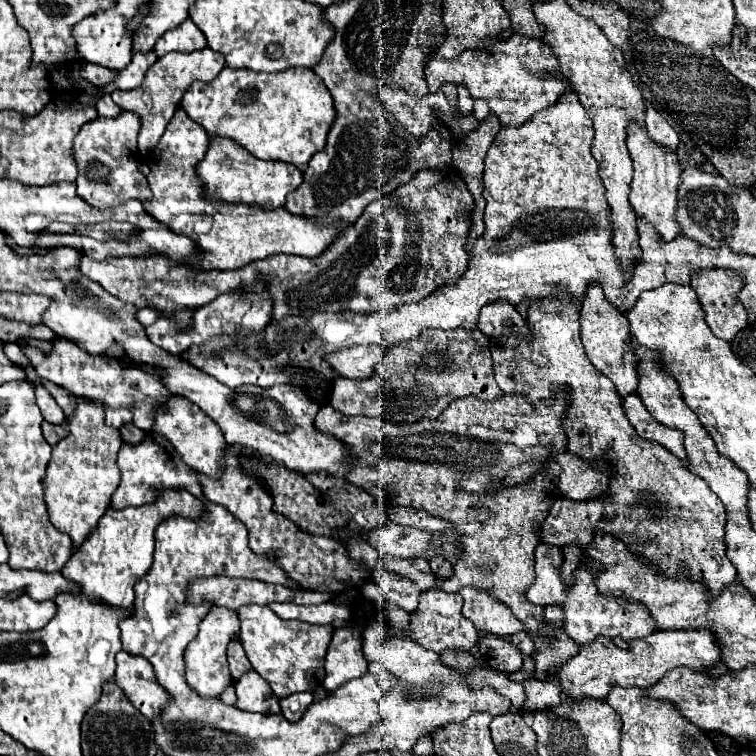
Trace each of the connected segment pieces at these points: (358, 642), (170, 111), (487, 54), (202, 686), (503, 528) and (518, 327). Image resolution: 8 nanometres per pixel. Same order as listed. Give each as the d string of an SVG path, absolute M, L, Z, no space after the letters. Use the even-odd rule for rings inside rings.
M336 630L326 652L326 678L323 687L336 690L352 678L360 678L368 670L368 660L362 654L362 638L352 630Z
M204 48L200 52L190 52L190 54L178 54L178 52L170 52L162 58L158 58L154 62L154 66L146 72L144 82L136 88L136 90L116 90L112 92L112 100L122 108L128 110L132 114L138 114L142 118L142 130L138 134L138 150L140 154L150 152L158 140L162 138L168 122L172 120L174 112L178 110L178 100L180 96L190 88L190 84L194 80L202 80L202 82L210 82L214 80L220 70L224 68L224 58L222 54Z
M512 34L506 42L496 42L490 50L467 50L452 60L434 58L424 70L428 90L440 90L442 84L452 82L456 86L466 86L472 98L482 98L488 102L490 112L498 116L502 126L522 126L538 110L552 106L562 94L574 92L570 82L558 74L558 62L550 54L550 46L542 38L530 38L524 34Z
M214 606L214 610L208 612L208 616L200 622L200 632L194 642L186 648L186 680L188 684L204 698L216 698L230 682L230 670L226 662L226 646L232 640L234 634L240 630L238 614L232 610L222 610L222 606Z
M560 390L548 402L536 402L536 404L530 404L524 396L512 396L512 394L504 394L494 402L460 398L452 402L438 420L422 420L416 424L388 424L370 416L342 416L330 404L320 406L314 420L314 426L318 426L318 430L326 434L334 434L334 438L350 446L350 454L354 454L354 466L350 468L350 474L346 474L348 482L364 490L372 490L374 486L386 488L386 498L390 502L402 504L408 508L422 508L454 524L452 528L458 534L462 554L454 564L454 574L450 578L438 578L436 574L432 574L429 562L424 558L412 560L382 556L378 568L412 580L420 590L442 588L446 592L458 592L464 586L476 586L492 592L518 618L522 618L526 632L534 638L536 642L536 652L532 654L536 662L534 678L538 680L548 678L548 672L552 666L560 666L560 662L566 662L570 656L578 652L578 646L574 644L572 638L564 634L564 630L558 630L554 640L542 638L538 632L544 628L544 608L534 606L524 598L524 592L534 582L534 548L540 542L534 532L536 522L542 522L546 518L552 498L558 496L558 491L555 486L546 486L552 482L550 478L546 478L544 472L538 472L532 478L532 482L522 486L500 486L500 480L508 474L510 466L524 464L530 460L546 462L546 460L552 460L558 452L566 450L568 438L564 434L564 428L560 426L566 410L568 410L568 394Z
M492 302L488 306L482 308L480 312L480 322L478 328L486 334L486 336L522 336L526 340L532 338L528 322L516 312L516 306L512 306L510 302Z

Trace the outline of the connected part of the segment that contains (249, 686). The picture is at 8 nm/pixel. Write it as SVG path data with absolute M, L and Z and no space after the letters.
M246 672L236 686L236 708L244 712L260 712L260 714L280 714L278 698L274 696L270 684L256 672Z

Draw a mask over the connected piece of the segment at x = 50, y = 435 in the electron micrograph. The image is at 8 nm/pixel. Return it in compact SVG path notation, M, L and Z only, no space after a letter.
M44 422L44 424L42 424L42 432L44 432L46 442L48 442L50 446L54 446L54 444L58 444L58 442L66 436L66 426L64 426L64 424L62 424L62 426L54 426L54 424Z

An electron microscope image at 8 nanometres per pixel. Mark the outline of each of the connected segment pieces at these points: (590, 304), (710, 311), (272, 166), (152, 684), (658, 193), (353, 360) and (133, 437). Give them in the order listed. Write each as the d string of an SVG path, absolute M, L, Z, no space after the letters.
M590 284L584 294L580 308L580 338L590 362L614 382L618 394L622 398L634 394L638 386L638 370L636 370L634 352L630 348L630 322L626 314L622 314L606 300L604 290L598 284Z
M722 268L700 270L690 276L690 286L694 288L700 300L706 324L718 338L732 340L746 326L746 310L742 302L738 302L738 292L742 290L742 276L730 274L730 270L722 270Z
M212 138L212 144L202 162L196 166L198 180L202 182L202 196L208 202L246 204L260 208L284 206L286 196L302 184L302 172L288 162L266 162L254 158L238 142L228 138Z
M124 650L116 656L116 684L124 690L130 702L148 718L160 716L160 708L166 706L170 696L162 690L154 678L154 670L146 658L132 656Z
M638 124L628 126L628 150L634 162L634 178L630 184L630 204L638 218L646 218L660 238L664 242L674 240L678 234L682 234L678 222L676 222L676 206L678 206L678 186L680 186L680 164L678 156L670 150L664 150L664 146L656 146L646 128L640 128Z
M354 346L334 352L326 356L326 360L344 378L368 378L382 356L384 350L380 350L378 346Z
M130 422L130 426L120 428L120 432L122 432L122 440L124 440L124 442L140 442L140 440L146 436L146 432L140 430L138 426L134 426L132 422Z

